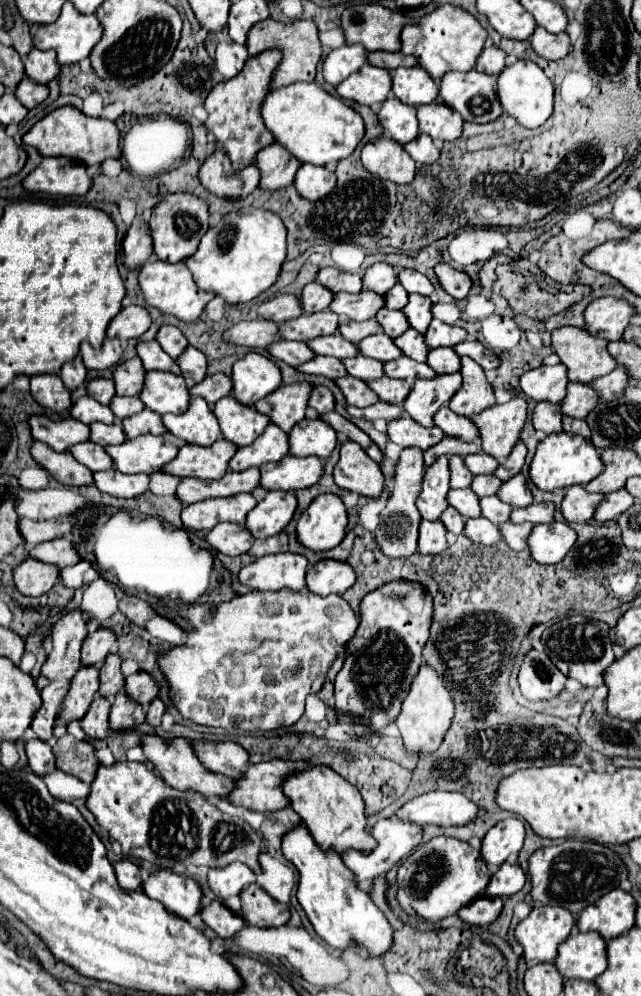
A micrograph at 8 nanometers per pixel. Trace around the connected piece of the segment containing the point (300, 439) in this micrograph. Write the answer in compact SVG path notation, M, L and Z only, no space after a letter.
M304 418L288 436L290 456L318 456L328 458L336 446L336 432L322 420Z

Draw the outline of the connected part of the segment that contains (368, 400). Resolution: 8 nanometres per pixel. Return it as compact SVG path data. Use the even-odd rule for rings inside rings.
M344 376L344 378L334 378L336 386L342 390L346 404L350 406L358 406L358 408L366 408L378 402L376 394L372 394L372 390L358 378L352 376Z

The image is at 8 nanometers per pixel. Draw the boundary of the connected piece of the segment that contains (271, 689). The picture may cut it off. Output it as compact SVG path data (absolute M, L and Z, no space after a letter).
M280 590L280 592L248 592L244 596L236 596L230 602L220 602L218 606L210 606L210 604L190 604L186 608L178 608L178 614L182 618L186 618L192 626L192 630L186 630L186 640L180 646L170 648L168 652L160 654L156 658L156 664L162 672L162 676L168 682L168 692L170 692L170 700L174 702L174 706L178 708L178 712L186 718L192 720L194 724L202 724L202 726L212 726L212 728L224 728L224 730L234 730L236 726L244 732L256 732L256 730L278 730L282 726L294 726L302 714L304 714L304 700L308 694L318 694L326 682L326 674L332 666L332 662L338 656L338 650L342 646L346 646L346 642L354 636L356 628L358 628L358 616L352 612L352 608L348 606L348 602L338 596L338 594L330 594L330 596L316 596L310 590L300 590L300 592L292 592L292 590Z

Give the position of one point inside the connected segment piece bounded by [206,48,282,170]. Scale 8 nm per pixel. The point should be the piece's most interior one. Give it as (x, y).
(233, 107)

